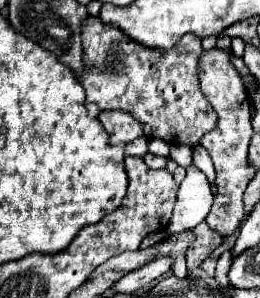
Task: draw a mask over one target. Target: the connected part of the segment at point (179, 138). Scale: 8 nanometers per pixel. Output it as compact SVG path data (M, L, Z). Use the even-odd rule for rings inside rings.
M88 17L82 25L82 47L88 71L86 75L80 77L80 83L86 91L86 109L90 117L98 117L98 113L104 109L128 111L136 121L142 123L144 137L158 137L170 145L188 145L188 147L196 147L200 139L208 131L212 131L212 127L216 127L216 113L212 111L212 105L204 99L204 93L200 91L198 69L200 69L200 55L204 53L204 49L196 35L192 33L184 35L176 43L176 47L158 55L158 51L150 51L134 43L116 27L104 27L100 19Z

